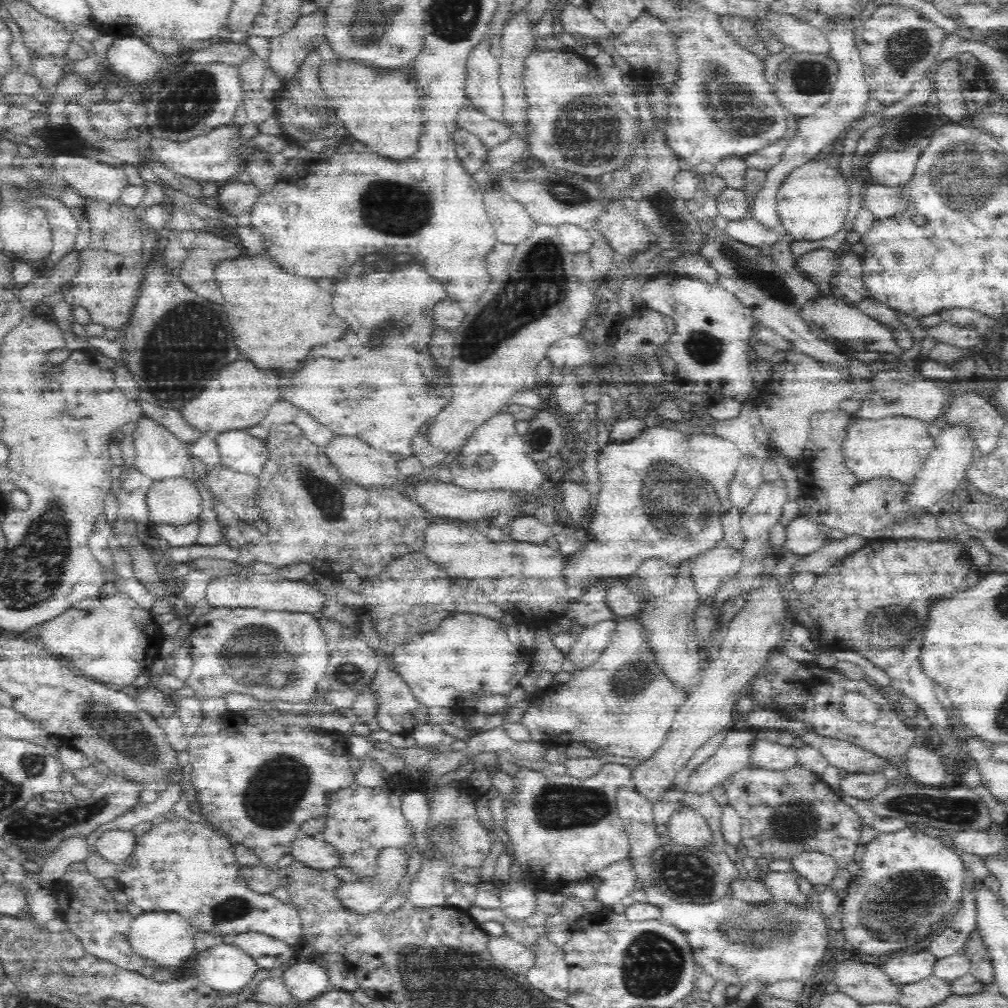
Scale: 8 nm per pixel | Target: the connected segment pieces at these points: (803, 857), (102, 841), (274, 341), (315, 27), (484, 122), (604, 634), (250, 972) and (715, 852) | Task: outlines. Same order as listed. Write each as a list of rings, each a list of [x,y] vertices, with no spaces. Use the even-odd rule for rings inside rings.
[[[802,851],[793,854],[790,858],[790,868],[810,884],[825,884],[830,887],[834,880],[837,864],[828,853],[820,851]]]
[[[108,831],[97,840],[96,850],[108,862],[119,865],[131,858],[136,842],[137,836],[132,831]]]
[[[266,256],[222,260],[214,269],[214,280],[224,296],[224,310],[236,336],[236,346],[260,368],[296,370],[306,360],[312,346],[334,340],[346,324],[334,314],[330,296],[312,278],[300,278],[282,272]]]
[[[318,7],[316,12],[310,15],[301,15],[296,26],[288,32],[273,36],[268,42],[268,68],[274,72],[285,84],[297,76],[301,64],[304,62],[308,49],[312,45],[318,47],[326,38],[326,8]]]
[[[469,104],[458,111],[453,125],[455,131],[464,131],[479,138],[487,151],[506,142],[509,137],[509,130],[503,122],[488,120]]]
[[[610,618],[583,629],[580,634],[575,633],[574,648],[568,654],[574,667],[586,668],[594,664],[615,640],[618,627],[619,619]]]
[[[222,942],[196,953],[194,974],[205,985],[225,994],[240,993],[254,980],[259,966],[232,942]]]
[[[687,790],[674,791],[669,795],[669,800],[674,803],[682,803],[691,810],[698,812],[704,817],[709,831],[711,841],[703,847],[682,846],[674,843],[660,843],[650,854],[649,863],[652,868],[651,888],[657,888],[672,900],[678,902],[689,902],[690,904],[702,904],[709,900],[720,898],[729,894],[731,880],[743,873],[738,864],[733,863],[726,854],[726,842],[722,832],[722,807],[712,795],[712,792],[702,794],[691,794]]]

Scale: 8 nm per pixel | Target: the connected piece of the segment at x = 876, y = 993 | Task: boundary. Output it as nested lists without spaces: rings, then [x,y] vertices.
[[[842,960],[828,970],[834,972],[832,980],[837,991],[861,1005],[892,1003],[899,991],[899,985],[888,980],[877,965]]]

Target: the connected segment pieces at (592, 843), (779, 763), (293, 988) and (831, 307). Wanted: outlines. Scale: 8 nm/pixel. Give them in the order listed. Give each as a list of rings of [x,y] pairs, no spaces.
[[[606,763],[594,776],[589,776],[587,779],[572,778],[565,774],[552,773],[549,771],[529,770],[526,767],[520,769],[515,775],[511,776],[511,786],[508,798],[504,800],[504,808],[502,812],[504,818],[500,820],[499,828],[502,832],[506,832],[508,840],[510,840],[512,854],[514,855],[514,864],[516,864],[516,872],[510,874],[508,883],[502,889],[498,890],[499,905],[498,910],[508,919],[514,922],[530,922],[536,916],[536,908],[538,908],[538,894],[540,892],[561,892],[562,886],[570,881],[588,880],[589,876],[599,868],[605,867],[607,864],[628,859],[631,848],[631,841],[626,829],[624,828],[623,820],[620,818],[619,808],[617,807],[617,795],[622,786],[629,785],[631,769],[627,766],[617,763]]]
[[[757,740],[754,744],[752,764],[770,771],[785,771],[797,765],[797,756],[792,746]]]
[[[294,960],[277,974],[288,994],[298,1004],[316,998],[331,987],[324,965],[318,962]]]
[[[832,294],[824,295],[818,301],[811,299],[805,306],[803,316],[805,316],[808,325],[811,321],[822,328],[824,335],[832,335],[839,342],[846,342],[847,340],[848,346],[853,351],[867,350],[868,352],[891,352],[892,354],[900,352],[899,346],[893,341],[890,331],[886,327],[882,327],[876,320],[863,314],[857,306],[849,305]]]

